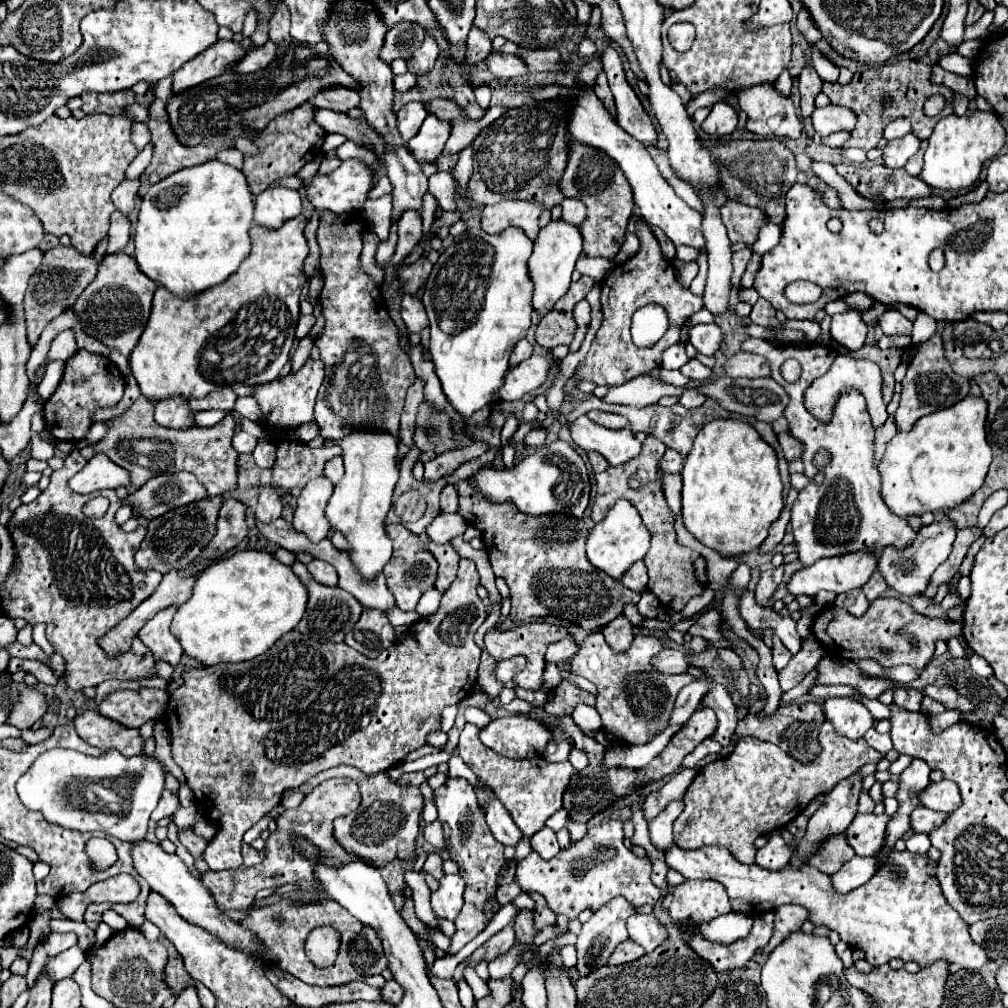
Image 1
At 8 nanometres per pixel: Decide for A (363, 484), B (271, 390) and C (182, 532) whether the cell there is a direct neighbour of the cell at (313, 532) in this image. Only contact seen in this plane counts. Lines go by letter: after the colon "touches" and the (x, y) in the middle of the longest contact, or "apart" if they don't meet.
A: touches (329, 497)
B: touches (307, 481)
C: apart

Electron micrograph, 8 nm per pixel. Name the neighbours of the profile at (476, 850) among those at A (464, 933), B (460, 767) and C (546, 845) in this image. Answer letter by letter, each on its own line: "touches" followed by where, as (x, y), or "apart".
A: touches (476, 907)
B: touches (467, 782)
C: apart

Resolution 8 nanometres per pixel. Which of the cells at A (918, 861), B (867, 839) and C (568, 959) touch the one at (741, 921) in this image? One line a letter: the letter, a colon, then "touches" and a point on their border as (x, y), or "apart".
A: touches (742, 913)
B: apart
C: apart

